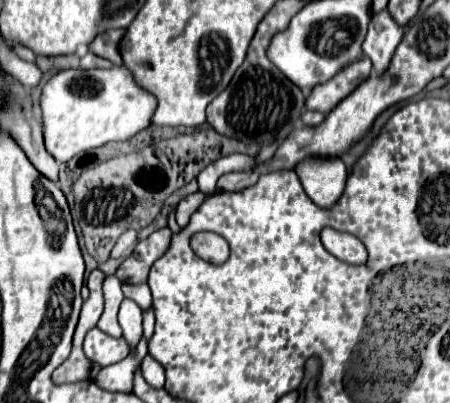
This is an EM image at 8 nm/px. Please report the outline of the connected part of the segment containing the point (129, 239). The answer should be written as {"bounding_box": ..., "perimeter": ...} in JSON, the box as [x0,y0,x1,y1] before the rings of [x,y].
{"bounding_box":[111,228,137,258],"perimeter":[[[133,228],[125,230],[119,236],[119,240],[117,240],[117,244],[115,244],[113,252],[111,252],[111,258],[121,258],[127,250],[131,250],[135,246],[135,240],[137,240],[137,230],[133,230]]]}

